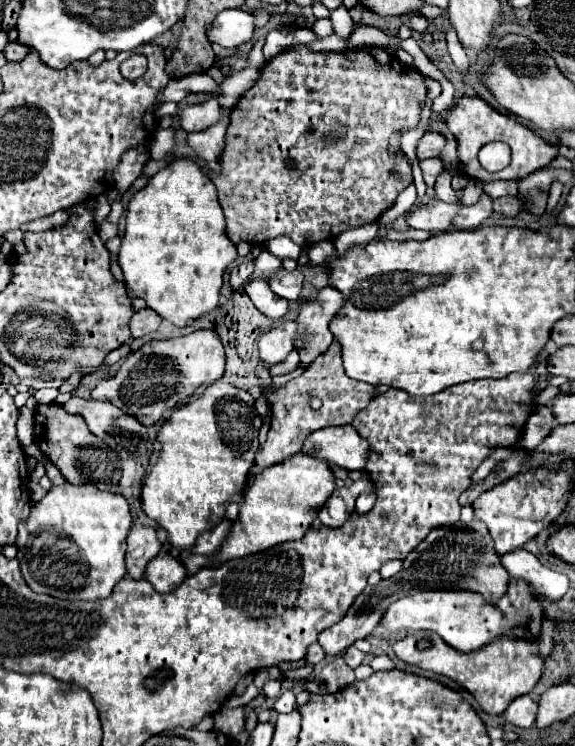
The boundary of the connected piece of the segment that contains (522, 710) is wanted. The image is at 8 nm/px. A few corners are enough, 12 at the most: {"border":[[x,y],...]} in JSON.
{"border":[[515,698],[505,710],[507,722],[529,728],[535,724],[537,700]]}

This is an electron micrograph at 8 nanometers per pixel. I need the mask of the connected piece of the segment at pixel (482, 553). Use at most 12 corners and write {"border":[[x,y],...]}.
{"border":[[481,520],[437,528],[399,574],[367,586],[319,634],[325,656],[369,636],[391,600],[471,590],[497,602],[509,574]]}

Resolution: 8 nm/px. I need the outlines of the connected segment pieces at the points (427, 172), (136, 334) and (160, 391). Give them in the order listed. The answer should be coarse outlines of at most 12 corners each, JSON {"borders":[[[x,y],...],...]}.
{"borders":[[[441,158],[419,162],[427,188],[435,186],[437,176],[445,170]],[[151,308],[133,314],[129,328],[141,338],[159,328],[161,318]],[[215,330],[131,352],[93,400],[167,416],[225,372]]]}

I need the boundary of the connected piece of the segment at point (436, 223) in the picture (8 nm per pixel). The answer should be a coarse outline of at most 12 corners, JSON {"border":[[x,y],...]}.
{"border":[[429,200],[407,216],[411,228],[445,232],[461,208]]}

